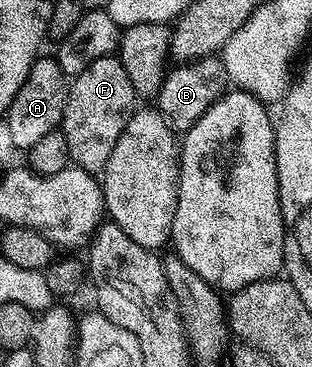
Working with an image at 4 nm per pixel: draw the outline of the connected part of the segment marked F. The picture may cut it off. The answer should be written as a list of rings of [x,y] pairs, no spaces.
[[[119,55],[98,58],[98,62],[90,62],[82,74],[71,77],[62,125],[69,161],[87,172],[103,173],[114,150],[114,142],[118,142],[122,130],[126,130],[126,122],[130,122],[137,107],[136,91],[130,86],[130,77],[126,75],[126,66],[122,66]]]

